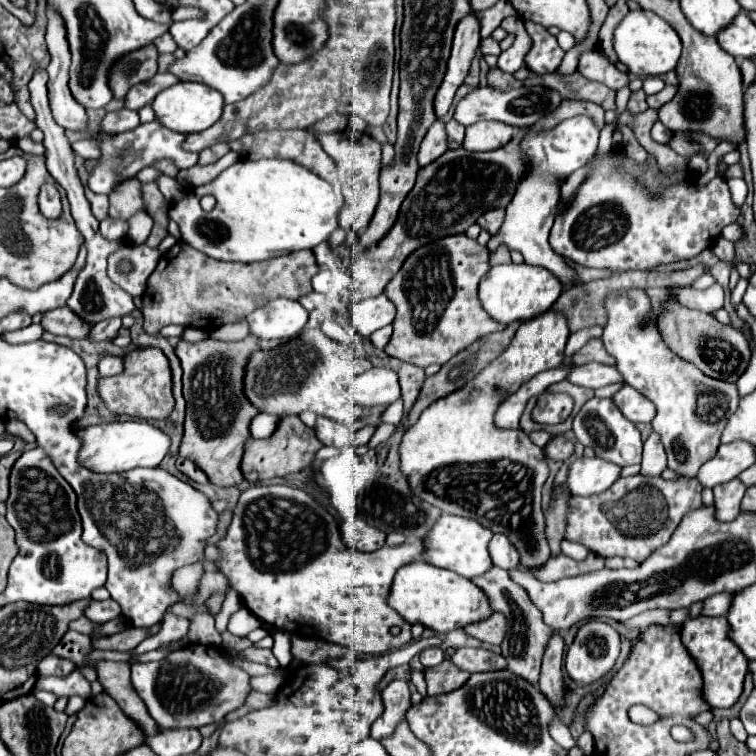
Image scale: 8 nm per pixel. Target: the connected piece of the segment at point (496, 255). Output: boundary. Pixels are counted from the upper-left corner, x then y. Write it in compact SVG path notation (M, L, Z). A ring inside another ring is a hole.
M499 246L499 248L491 254L491 260L489 260L491 266L495 266L495 264L507 264L507 262L511 262L509 248L507 248L507 246Z

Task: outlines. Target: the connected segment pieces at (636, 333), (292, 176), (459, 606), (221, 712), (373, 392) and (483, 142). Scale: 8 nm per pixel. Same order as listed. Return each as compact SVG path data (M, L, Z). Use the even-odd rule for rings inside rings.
M629 288L623 292L611 290L605 296L605 312L607 312L607 324L603 326L603 334L601 334L605 350L617 360L615 368L621 372L625 384L631 384L633 388L637 388L657 406L657 416L651 424L653 424L653 430L661 436L661 442L667 452L669 468L675 470L677 474L693 478L697 474L697 470L701 468L701 464L705 464L707 460L711 460L715 456L715 452L721 444L721 432L723 432L727 420L735 414L735 410L739 406L737 384L705 376L693 362L683 360L665 344L663 334L657 328L657 322L643 324L651 314L651 298L643 288Z
M239 160L223 170L213 182L193 188L181 202L171 206L169 216L179 224L181 238L203 254L215 260L257 262L279 256L283 252L315 248L317 244L327 242L329 236L339 228L339 214L343 204L345 198L337 186L325 182L321 176L291 160ZM205 194L217 198L217 206L211 212L203 212L199 206L199 200Z
M425 560L411 562L395 574L389 602L391 608L395 608L409 624L421 624L441 634L465 628L473 622L483 622L493 612L487 594L483 594L479 586L451 570L437 568Z
M187 644L181 650L171 652L161 662L137 662L131 664L131 684L141 696L141 700L147 704L147 710L151 718L159 724L161 730L173 730L173 728L199 728L203 724L217 724L221 722L231 710L239 708L251 686L249 676L227 662L217 646L203 646L203 644Z
M371 368L369 372L359 374L351 382L351 398L355 404L371 408L371 406L387 406L401 396L397 374L389 368Z
M479 122L467 128L463 148L471 152L489 152L505 146L513 138L515 128L503 122Z

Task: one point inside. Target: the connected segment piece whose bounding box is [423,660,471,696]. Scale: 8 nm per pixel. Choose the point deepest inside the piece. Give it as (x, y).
(444, 677)

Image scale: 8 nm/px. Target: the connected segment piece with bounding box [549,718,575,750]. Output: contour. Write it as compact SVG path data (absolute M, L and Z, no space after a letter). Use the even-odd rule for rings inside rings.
M555 718L555 720L551 722L549 734L551 734L551 738L553 738L561 748L565 748L565 750L569 750L569 748L575 746L575 740L573 740L573 736L569 734L569 728L567 728L563 722L559 722L559 718Z

